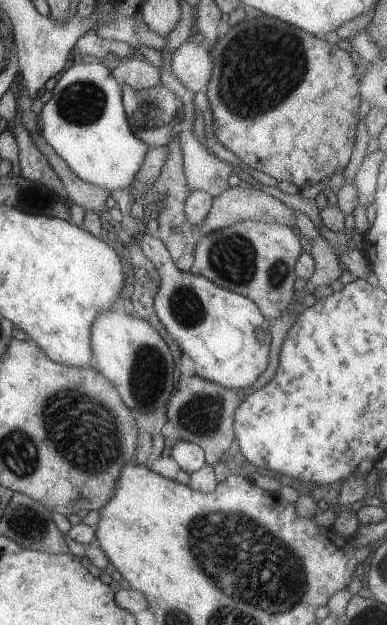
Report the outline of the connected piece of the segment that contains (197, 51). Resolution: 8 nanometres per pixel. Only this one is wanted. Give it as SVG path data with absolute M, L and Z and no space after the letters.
M189 40L171 53L170 67L181 84L192 93L196 93L203 90L208 83L212 60L207 50L199 43Z

